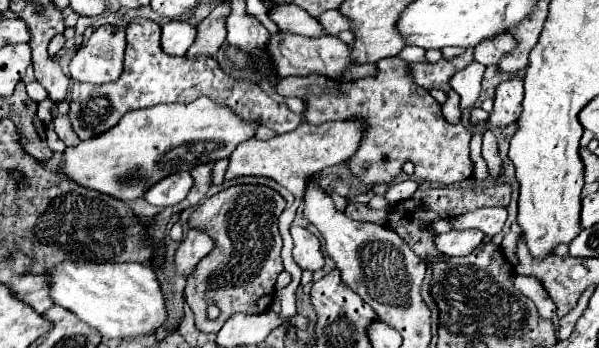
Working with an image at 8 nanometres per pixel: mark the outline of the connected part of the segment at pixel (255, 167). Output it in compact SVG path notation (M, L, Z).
M344 120L344 122L328 122L320 126L302 122L294 132L270 140L250 138L238 144L238 148L232 152L224 174L224 182L240 176L264 176L288 188L296 198L302 198L304 182L314 172L346 162L358 150L362 136L364 136L364 124L360 124L360 120Z

